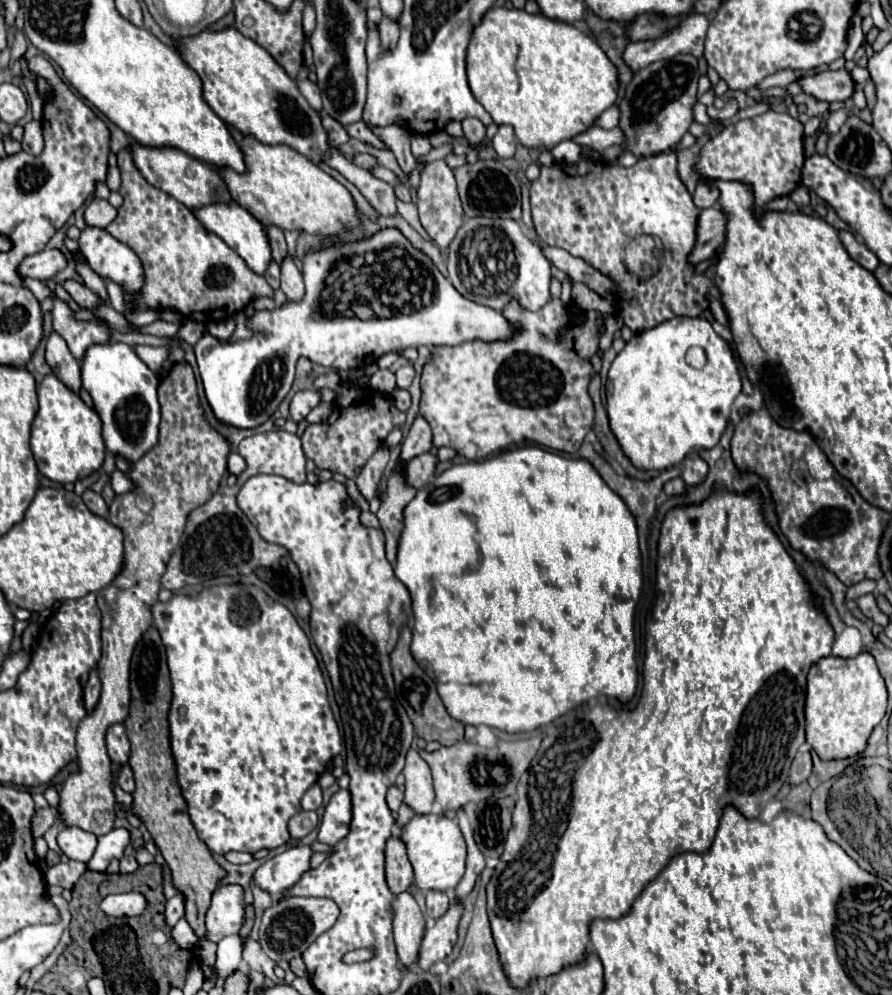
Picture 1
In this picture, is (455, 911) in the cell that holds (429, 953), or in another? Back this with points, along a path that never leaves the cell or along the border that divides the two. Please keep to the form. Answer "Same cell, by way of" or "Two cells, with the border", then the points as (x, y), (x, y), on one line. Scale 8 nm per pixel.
Same cell, by way of (437, 946)

